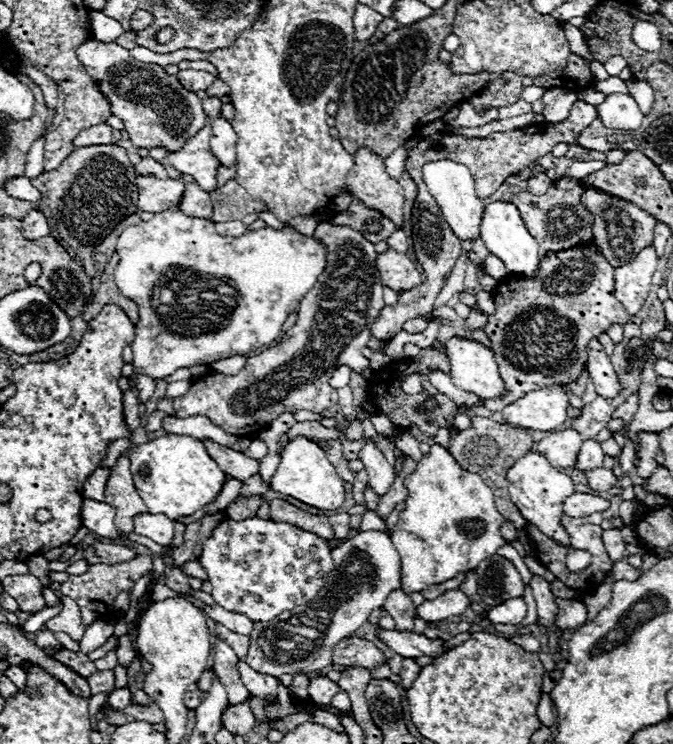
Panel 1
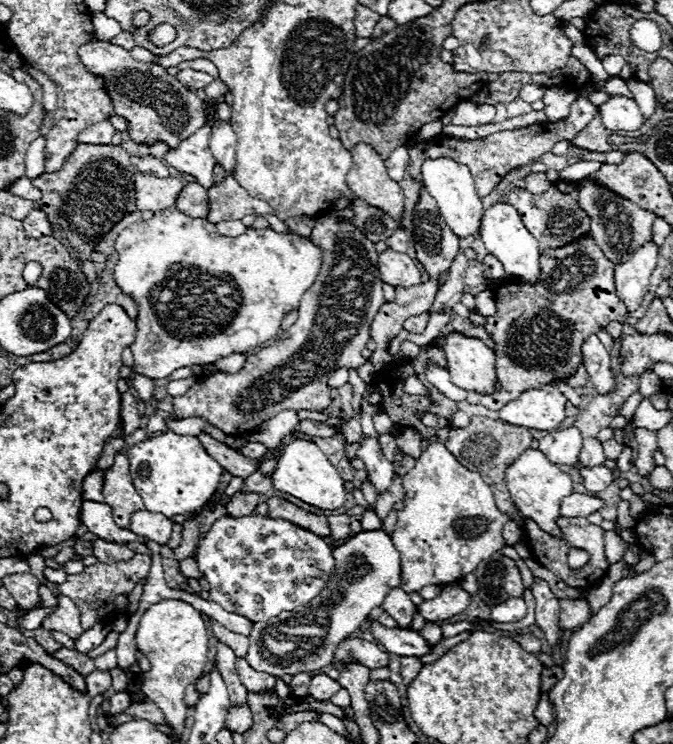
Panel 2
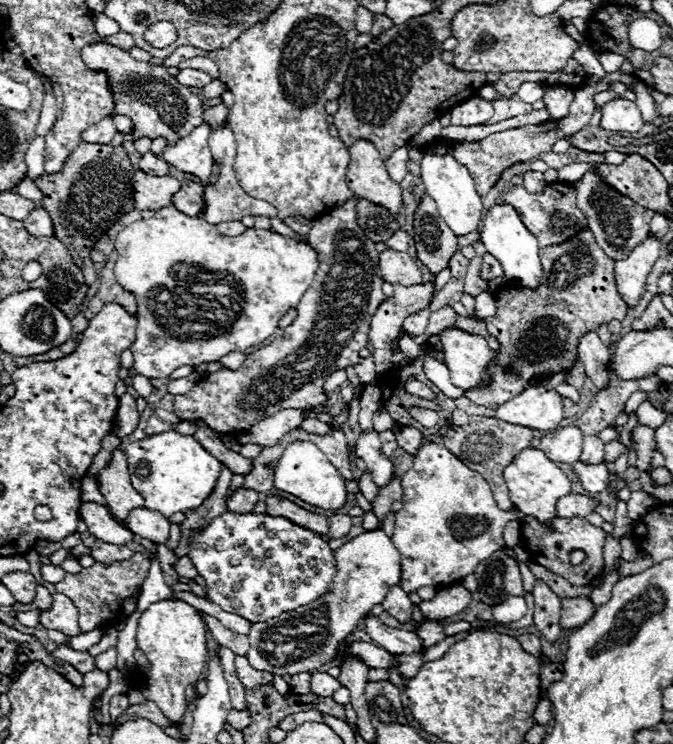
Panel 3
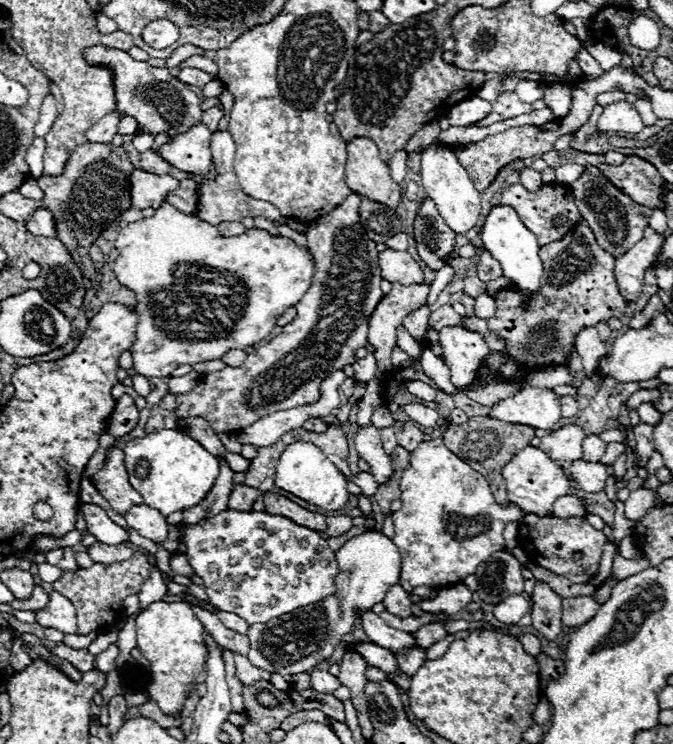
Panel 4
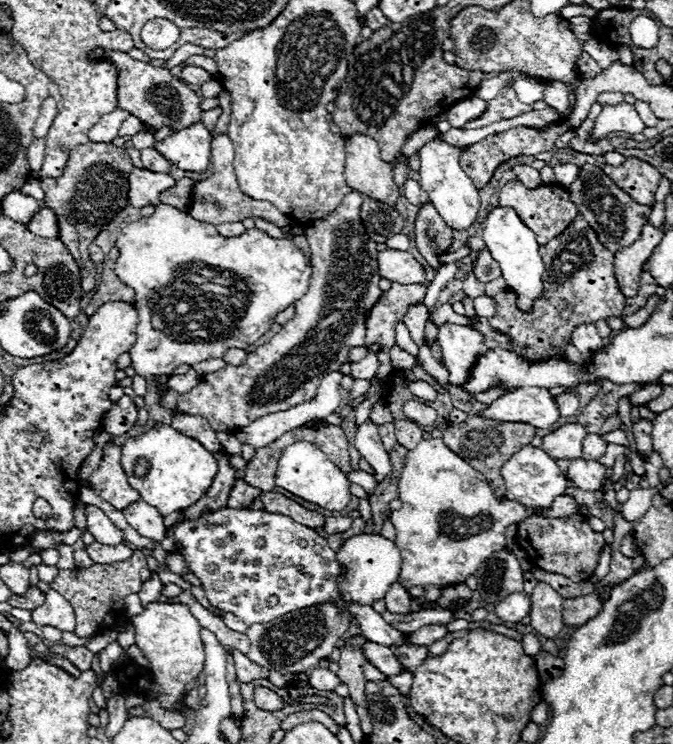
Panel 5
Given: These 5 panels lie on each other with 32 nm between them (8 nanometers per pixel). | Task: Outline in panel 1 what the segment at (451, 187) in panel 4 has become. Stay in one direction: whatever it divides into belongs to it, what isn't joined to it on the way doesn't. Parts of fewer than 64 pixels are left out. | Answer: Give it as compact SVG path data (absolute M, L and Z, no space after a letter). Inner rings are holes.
M436 160L436 162L426 162L422 172L424 172L424 182L426 182L430 194L436 198L436 202L438 202L442 214L446 216L448 226L454 230L454 234L460 240L478 240L484 204L476 196L474 178L472 178L470 170L464 164L456 164L452 160Z

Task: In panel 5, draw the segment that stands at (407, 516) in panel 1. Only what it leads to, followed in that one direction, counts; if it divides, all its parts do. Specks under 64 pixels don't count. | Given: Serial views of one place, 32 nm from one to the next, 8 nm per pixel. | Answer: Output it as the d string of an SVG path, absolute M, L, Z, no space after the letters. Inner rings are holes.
M442 438L422 440L414 450L408 452L406 466L398 480L398 490L402 508L390 512L390 522L396 528L394 542L402 554L402 570L398 582L408 590L412 586L448 586L464 582L478 570L484 560L488 560L494 552L506 548L504 532L508 524L522 522L524 518L536 514L508 498L502 502L496 500L486 478L470 464L466 464L460 456L456 456L452 450L448 450Z

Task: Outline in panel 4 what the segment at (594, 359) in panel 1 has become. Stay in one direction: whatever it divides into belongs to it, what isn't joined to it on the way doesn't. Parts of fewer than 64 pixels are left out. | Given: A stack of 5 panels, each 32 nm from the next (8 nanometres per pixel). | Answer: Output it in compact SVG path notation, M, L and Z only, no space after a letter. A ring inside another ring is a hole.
M586 328L576 336L576 352L584 362L588 378L592 378L600 386L606 378L600 374L600 360L608 356L608 346L600 340L596 328Z

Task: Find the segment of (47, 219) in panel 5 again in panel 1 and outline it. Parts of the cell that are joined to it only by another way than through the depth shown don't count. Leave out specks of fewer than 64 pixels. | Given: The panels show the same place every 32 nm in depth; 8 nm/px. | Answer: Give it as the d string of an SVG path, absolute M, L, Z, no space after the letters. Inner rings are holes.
M30 210L30 212L28 212L28 216L22 220L22 228L24 228L26 240L38 240L38 238L50 234L48 220L46 220L44 214L38 212L38 210Z

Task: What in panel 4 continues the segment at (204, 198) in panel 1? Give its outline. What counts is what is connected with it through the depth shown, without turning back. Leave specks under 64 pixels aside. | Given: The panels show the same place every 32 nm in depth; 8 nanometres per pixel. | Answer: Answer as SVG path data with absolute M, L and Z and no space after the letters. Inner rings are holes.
M182 180L180 188L170 192L168 204L178 208L180 212L186 212L192 216L196 212L196 206L198 206L198 184L192 180Z

